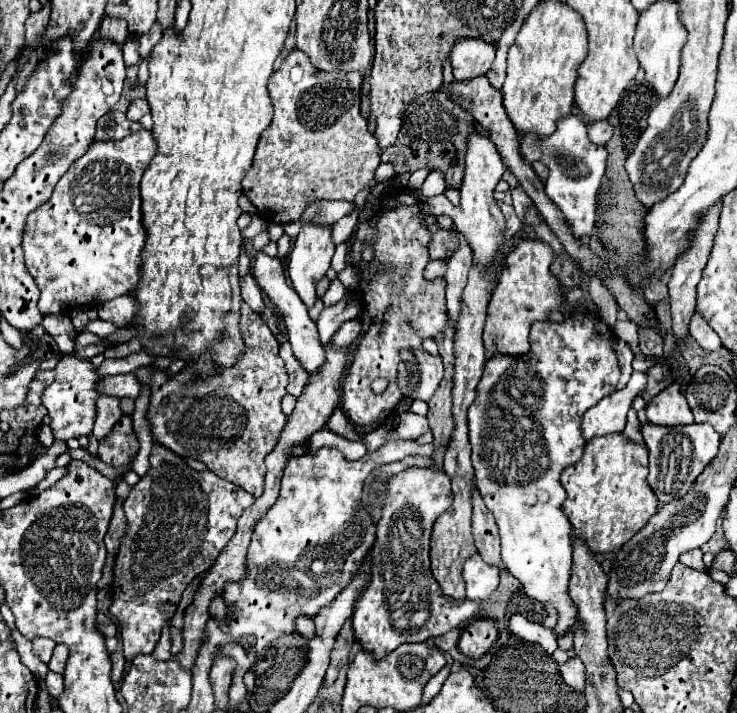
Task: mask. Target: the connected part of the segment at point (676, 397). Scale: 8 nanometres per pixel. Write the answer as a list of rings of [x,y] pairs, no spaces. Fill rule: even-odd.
[[[670,384],[656,396],[656,402],[648,402],[646,416],[652,424],[660,426],[678,426],[692,424],[692,410],[678,384]]]

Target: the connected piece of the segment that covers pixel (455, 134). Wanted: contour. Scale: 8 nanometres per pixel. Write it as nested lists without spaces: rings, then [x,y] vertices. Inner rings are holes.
[[[432,92],[416,98],[402,122],[398,140],[390,150],[382,152],[382,162],[394,162],[396,174],[414,172],[418,168],[442,170],[446,174],[448,188],[460,188],[464,176],[464,152],[468,148],[468,136],[474,132],[474,118],[464,110],[450,94]]]

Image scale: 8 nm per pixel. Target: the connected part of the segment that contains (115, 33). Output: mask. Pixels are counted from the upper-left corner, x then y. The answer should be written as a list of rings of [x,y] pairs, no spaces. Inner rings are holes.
[[[106,16],[98,28],[98,34],[100,34],[100,40],[112,40],[118,46],[122,46],[128,38],[128,28],[126,28],[124,20],[114,20],[114,18]]]

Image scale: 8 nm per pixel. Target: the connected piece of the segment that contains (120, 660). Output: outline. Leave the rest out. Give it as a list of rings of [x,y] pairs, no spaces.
[[[120,648],[116,652],[112,652],[110,658],[112,658],[112,682],[118,684],[122,680],[122,676],[124,676],[124,662],[126,660],[124,660],[124,654],[122,654]]]

